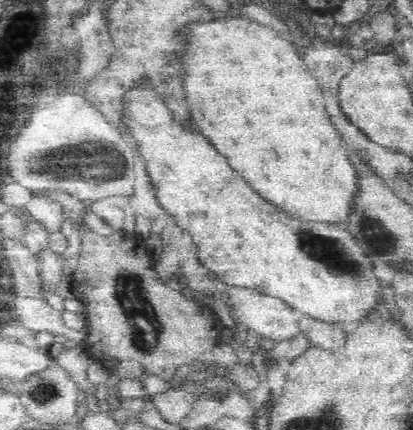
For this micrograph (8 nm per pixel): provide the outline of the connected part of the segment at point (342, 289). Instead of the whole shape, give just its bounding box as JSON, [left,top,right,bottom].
[122,80,380,322]

